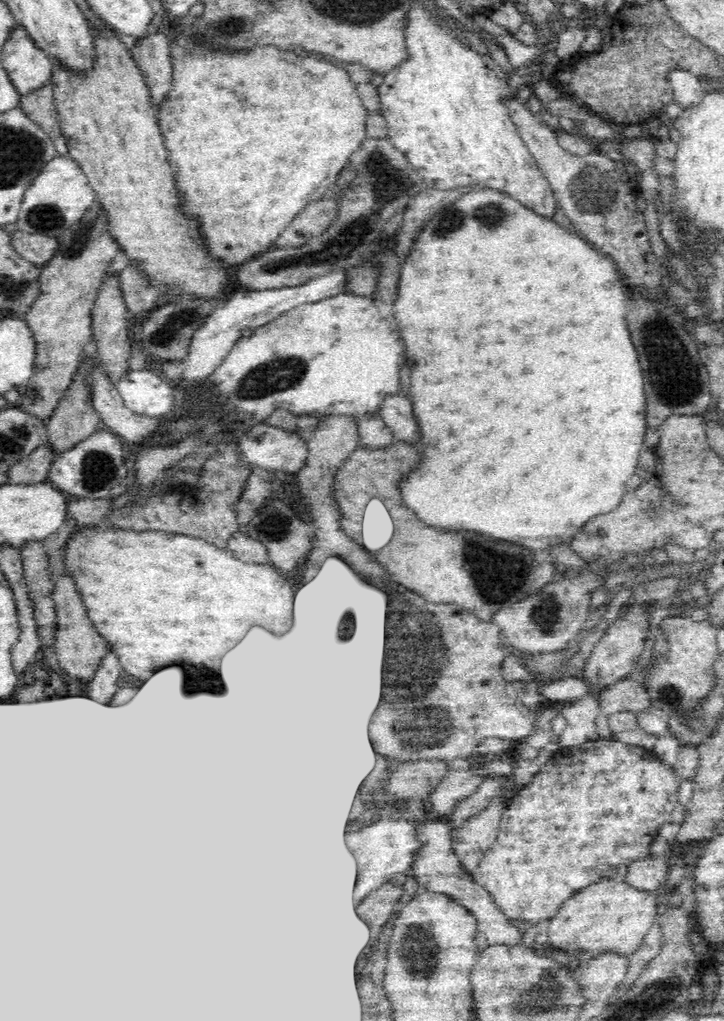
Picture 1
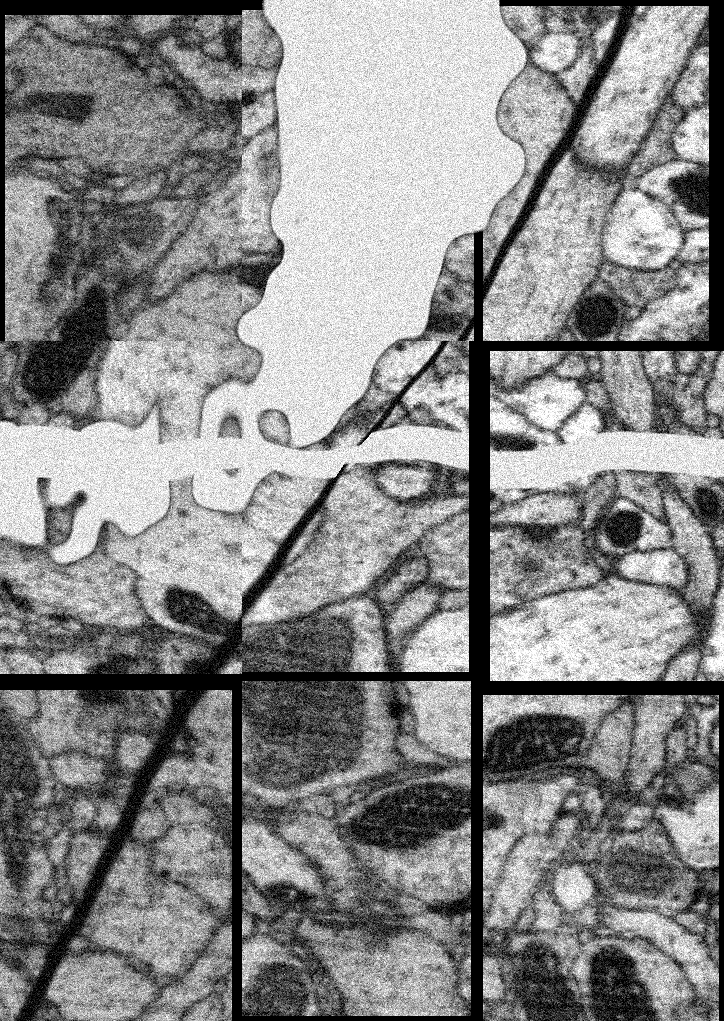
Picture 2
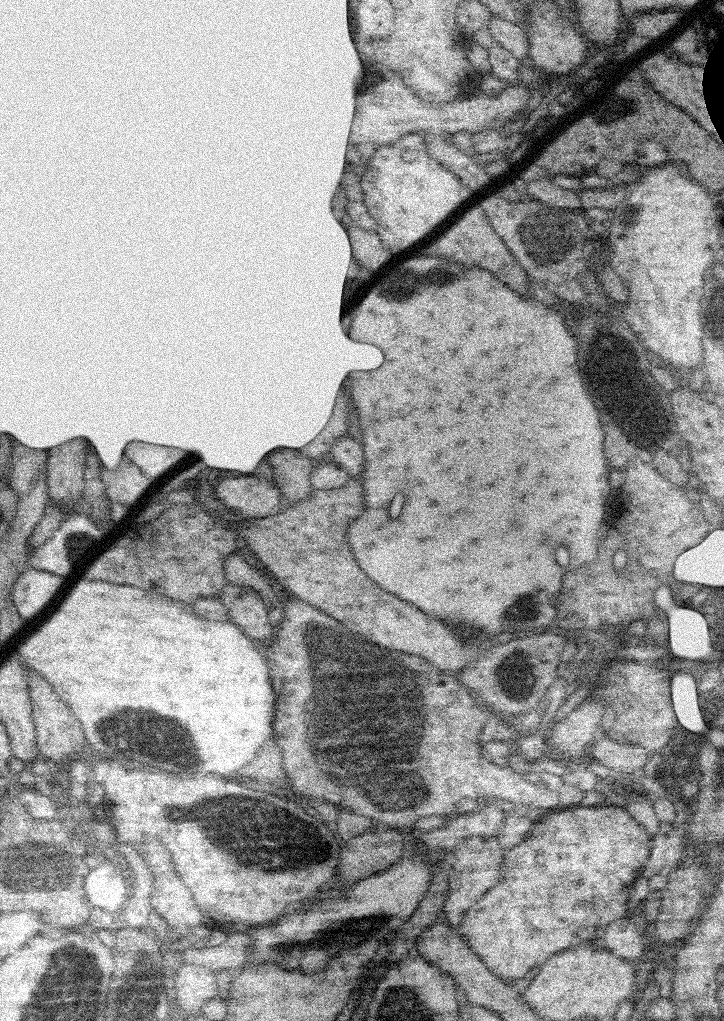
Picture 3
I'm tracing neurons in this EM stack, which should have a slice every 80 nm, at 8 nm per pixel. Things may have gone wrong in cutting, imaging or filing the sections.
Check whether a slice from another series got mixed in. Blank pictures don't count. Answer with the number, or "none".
none

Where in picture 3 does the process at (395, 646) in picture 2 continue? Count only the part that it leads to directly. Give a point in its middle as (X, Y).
(248, 612)

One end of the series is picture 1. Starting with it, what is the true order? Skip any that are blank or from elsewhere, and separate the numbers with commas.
1, 3, 2

